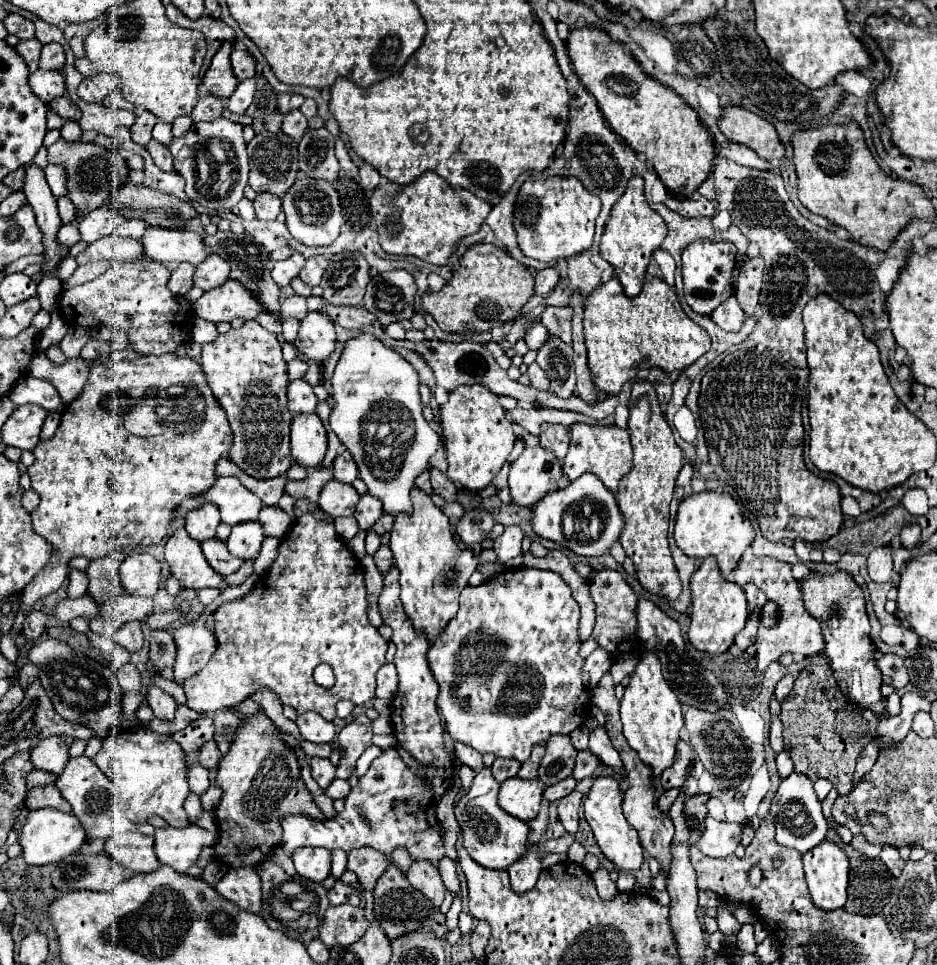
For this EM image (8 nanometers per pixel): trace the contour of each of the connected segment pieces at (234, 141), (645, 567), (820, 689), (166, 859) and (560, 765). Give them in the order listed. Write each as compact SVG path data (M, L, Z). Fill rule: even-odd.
M218 116L218 120L212 122L194 122L190 126L190 130L180 136L180 138L172 138L170 142L170 152L174 156L174 168L176 172L186 180L186 194L190 200L202 204L204 208L210 210L232 210L244 196L244 186L248 180L248 156L246 156L246 142L242 138L242 124L230 122L224 116ZM210 138L220 138L222 142L226 142L232 150L232 178L224 184L220 184L220 178L210 180L210 172L208 172L208 162L204 160L202 148L206 148Z
M648 380L632 384L630 396L630 440L634 448L634 464L632 470L620 480L618 486L618 506L626 518L626 528L620 536L620 544L626 554L632 558L636 566L636 576L640 584L666 598L678 598L682 592L682 584L678 580L678 570L672 562L668 548L668 524L670 514L668 506L674 496L674 482L684 464L684 454L680 446L674 442L672 430L666 422L664 412L660 414L660 404L654 392L654 386Z
M816 664L816 666L806 666L800 670L794 690L790 696L786 696L782 702L782 724L784 724L784 750L788 752L790 760L794 762L796 772L804 772L810 776L810 780L818 778L828 778L830 782L838 782L838 792L840 794L850 794L852 784L854 784L854 766L860 750L874 740L874 732L878 730L880 716L874 716L870 710L862 710L856 704L850 704L846 696L842 696L842 690L838 690L838 682L834 680L834 672L830 664Z
M200 826L164 828L154 834L154 850L160 864L166 864L176 872L186 872L198 862L202 848L214 846L216 836L216 832L208 832Z
M552 736L546 744L546 754L542 758L540 774L538 778L552 786L554 782L560 782L568 776L572 776L572 768L576 764L576 750L570 744L568 736Z

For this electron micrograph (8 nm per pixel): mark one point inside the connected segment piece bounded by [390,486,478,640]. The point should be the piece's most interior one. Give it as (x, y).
(434, 570)

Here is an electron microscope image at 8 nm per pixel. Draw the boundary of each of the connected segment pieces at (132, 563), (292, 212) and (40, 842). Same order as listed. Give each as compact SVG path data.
M132 554L120 566L120 580L128 594L154 596L160 586L160 562L150 554Z
M300 174L298 180L292 184L290 192L286 192L286 196L282 198L282 210L286 214L286 226L292 238L308 246L332 244L344 224L340 196L332 188L332 184L328 180L310 180L306 174Z
M32 810L28 814L26 824L20 828L20 846L22 846L22 856L26 864L32 866L46 866L64 860L70 854L76 854L80 846L86 842L86 832L78 818L72 814L62 814L58 810Z

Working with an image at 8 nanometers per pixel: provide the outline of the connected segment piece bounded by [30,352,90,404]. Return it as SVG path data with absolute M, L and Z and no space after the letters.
M38 352L30 362L30 376L44 378L62 396L66 404L80 396L86 380L90 376L90 366L84 358L68 358L64 364L54 364L44 352Z

